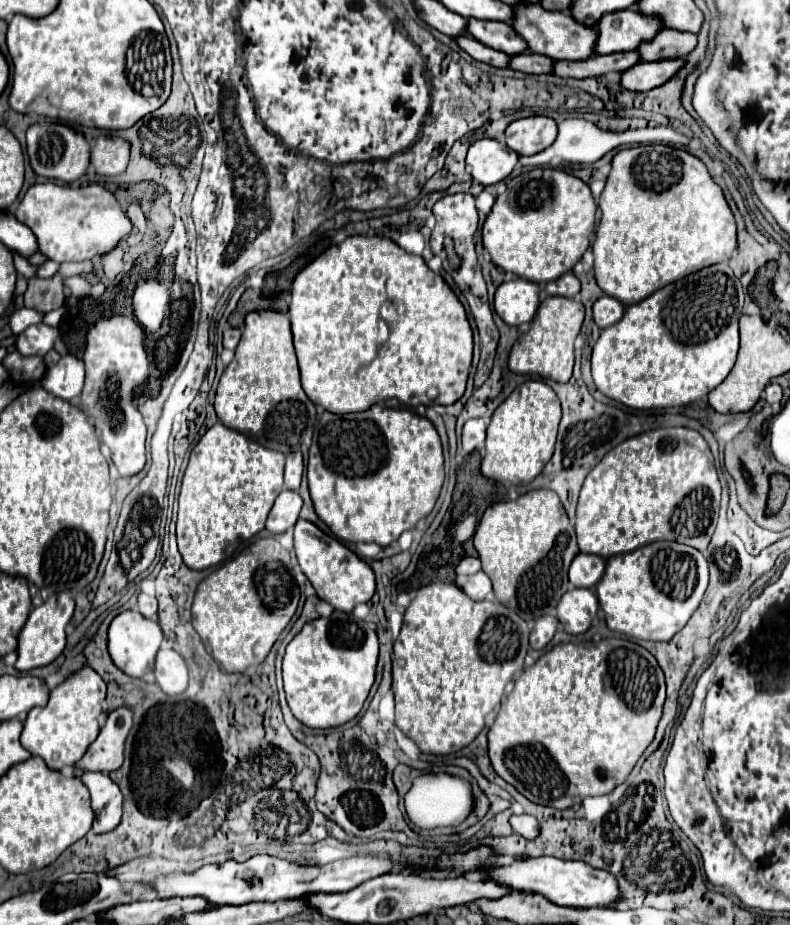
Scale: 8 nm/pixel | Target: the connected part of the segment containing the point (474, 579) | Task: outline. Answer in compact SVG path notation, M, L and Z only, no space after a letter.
M480 570L472 576L456 576L456 584L472 598L472 600L484 600L492 592L490 578Z

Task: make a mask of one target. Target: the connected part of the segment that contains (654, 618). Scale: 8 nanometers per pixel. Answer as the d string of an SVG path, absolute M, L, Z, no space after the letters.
M652 542L628 554L608 558L606 572L596 586L600 608L606 612L606 624L640 640L670 640L680 632L708 586L708 560L692 546L678 542Z

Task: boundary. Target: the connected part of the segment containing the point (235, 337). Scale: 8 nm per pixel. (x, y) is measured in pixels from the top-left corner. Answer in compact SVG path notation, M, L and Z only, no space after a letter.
M229 328L223 334L223 346L226 349L235 350L241 339L241 331L238 328Z

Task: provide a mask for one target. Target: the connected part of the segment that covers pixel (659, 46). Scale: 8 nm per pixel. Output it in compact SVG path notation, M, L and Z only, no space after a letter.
M664 28L652 42L644 42L638 52L642 60L672 60L688 56L698 44L698 36L692 32L678 32Z

